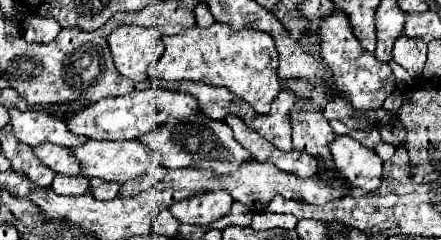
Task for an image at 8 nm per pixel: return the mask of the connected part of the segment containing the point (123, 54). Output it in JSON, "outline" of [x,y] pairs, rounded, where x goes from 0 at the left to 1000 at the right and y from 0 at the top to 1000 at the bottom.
{"outline":[[[272,100],[245,150],[245,192],[268,300],[308,342],[336,325],[336,283],[367,233],[367,142],[354,117]]]}

